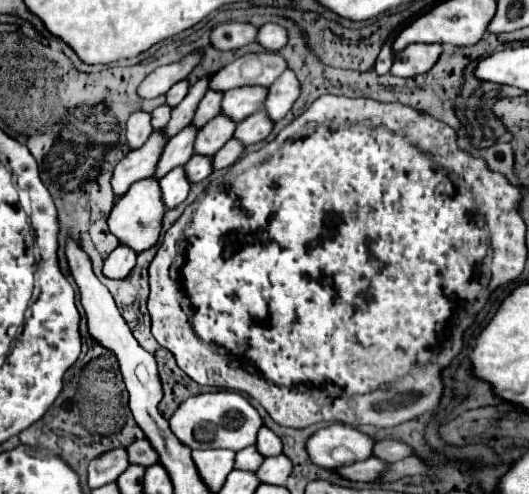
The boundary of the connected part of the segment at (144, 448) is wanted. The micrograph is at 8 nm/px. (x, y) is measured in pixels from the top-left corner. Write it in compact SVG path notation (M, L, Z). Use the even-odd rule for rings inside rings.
M147 439L135 441L127 447L127 457L131 465L141 465L141 467L151 467L157 463L157 455L155 449L147 443Z

